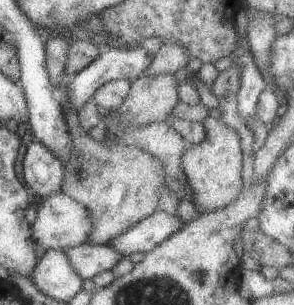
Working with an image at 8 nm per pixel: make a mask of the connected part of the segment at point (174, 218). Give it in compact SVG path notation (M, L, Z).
M156 210L154 214L137 222L106 244L114 247L123 257L127 257L132 252L145 254L158 243L164 242L170 235L178 232L185 223L176 214L167 215Z

